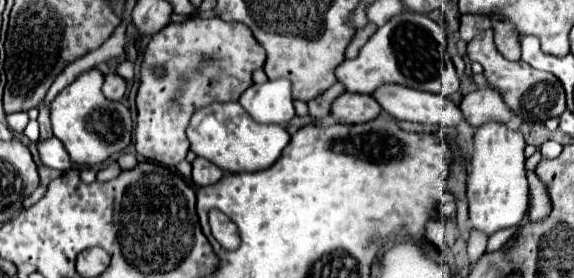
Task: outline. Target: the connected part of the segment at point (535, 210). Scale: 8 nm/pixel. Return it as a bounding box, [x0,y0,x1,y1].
[526,171,548,221]

